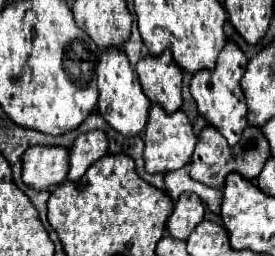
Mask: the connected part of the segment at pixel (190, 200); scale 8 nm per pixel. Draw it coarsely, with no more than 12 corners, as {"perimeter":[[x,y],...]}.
{"perimeter":[[182,193],[166,229],[188,239],[204,219],[204,205],[194,193]]}

